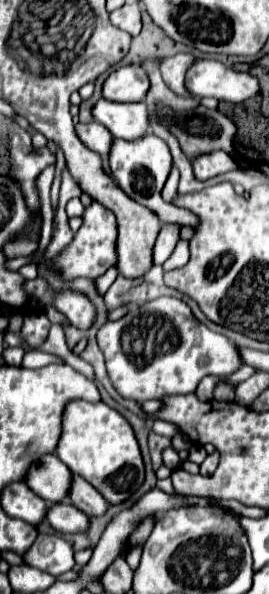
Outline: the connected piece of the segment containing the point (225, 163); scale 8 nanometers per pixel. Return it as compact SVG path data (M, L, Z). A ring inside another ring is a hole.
M214 150L214 154L202 154L200 158L194 158L192 168L194 168L194 176L198 180L208 180L216 174L236 170L238 164L236 164L236 160L232 160L230 154L224 154L222 150Z

